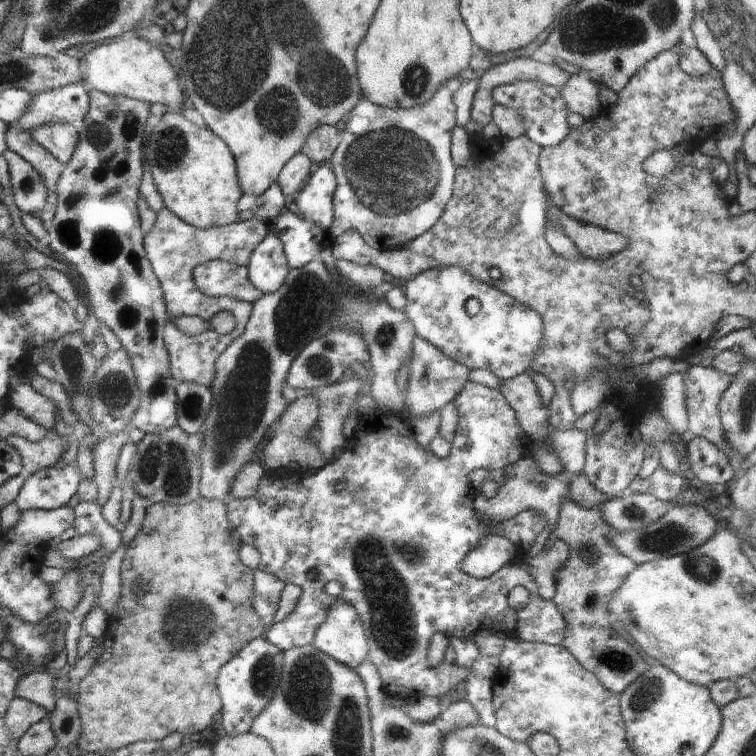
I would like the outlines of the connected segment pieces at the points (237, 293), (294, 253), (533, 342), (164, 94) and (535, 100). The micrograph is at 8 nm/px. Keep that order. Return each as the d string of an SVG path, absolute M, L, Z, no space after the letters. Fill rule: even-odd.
M206 261L193 270L193 279L196 288L210 297L231 297L253 304L264 295L249 280L245 263Z
M291 211L280 214L270 226L282 242L289 269L309 264L319 258L324 249L332 248L335 242L328 230Z
M459 265L440 266L434 269L426 270L424 273L418 274L415 278L406 282L405 296L407 299L407 306L404 309L409 322L414 326L416 335L424 338L429 344L432 344L436 349L439 349L448 359L451 359L457 364L466 366L470 369L487 369L489 372L495 375L496 379L510 379L515 378L517 375L523 374L529 371L532 365L533 359L536 359L540 342L543 336L543 321L541 317L530 308L522 306L520 302L517 302L511 295L501 292L498 288L494 288L490 283L481 282L479 279L473 278L463 267ZM476 298L480 301L480 312L476 316L470 316L466 312L466 303L468 300Z
M137 36L98 44L79 60L80 72L86 88L108 95L121 95L148 102L165 104L168 109L181 112L184 94L180 88L177 70L171 66L157 44L150 44Z
M517 81L494 88L492 95L496 105L522 113L525 136L537 146L542 148L555 146L568 135L570 126L567 124L567 115L569 111L560 90L555 87L537 81Z

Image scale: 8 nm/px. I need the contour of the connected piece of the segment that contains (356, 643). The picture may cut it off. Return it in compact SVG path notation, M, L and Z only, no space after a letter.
M335 598L328 618L318 626L313 646L334 660L356 669L368 658L368 644L362 622L352 604Z

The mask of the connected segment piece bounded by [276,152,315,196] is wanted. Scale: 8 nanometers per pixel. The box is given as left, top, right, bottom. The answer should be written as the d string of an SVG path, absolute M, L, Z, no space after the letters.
M297 153L279 173L277 184L285 196L294 196L296 192L301 192L307 182L307 178L312 174L315 165L303 153Z

